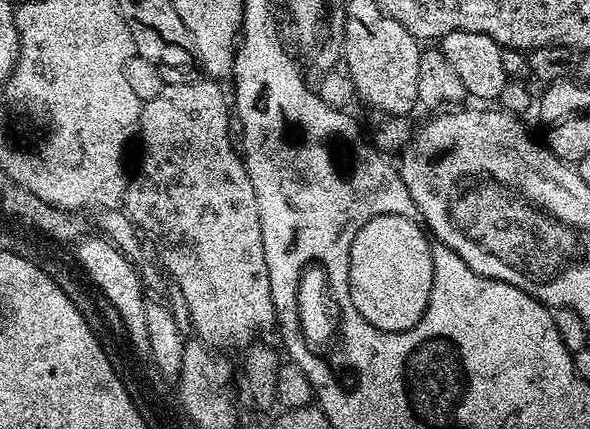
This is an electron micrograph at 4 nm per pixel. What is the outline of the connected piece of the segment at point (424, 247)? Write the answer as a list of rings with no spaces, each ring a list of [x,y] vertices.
[[[384,214],[359,227],[349,251],[346,293],[366,323],[381,331],[406,331],[418,323],[431,295],[431,242],[409,216]]]

